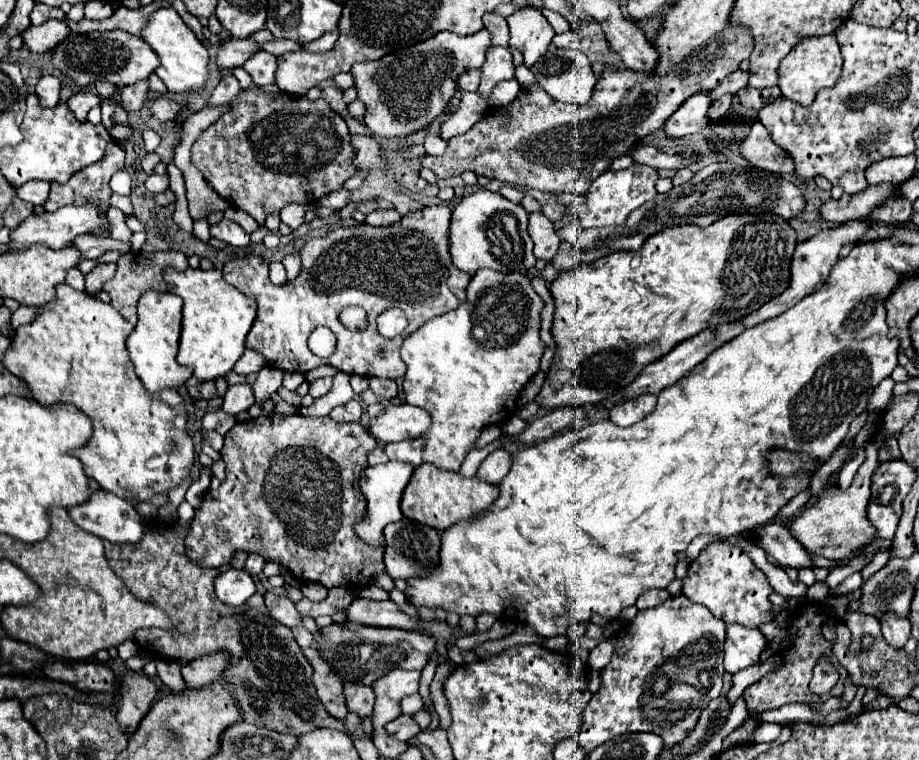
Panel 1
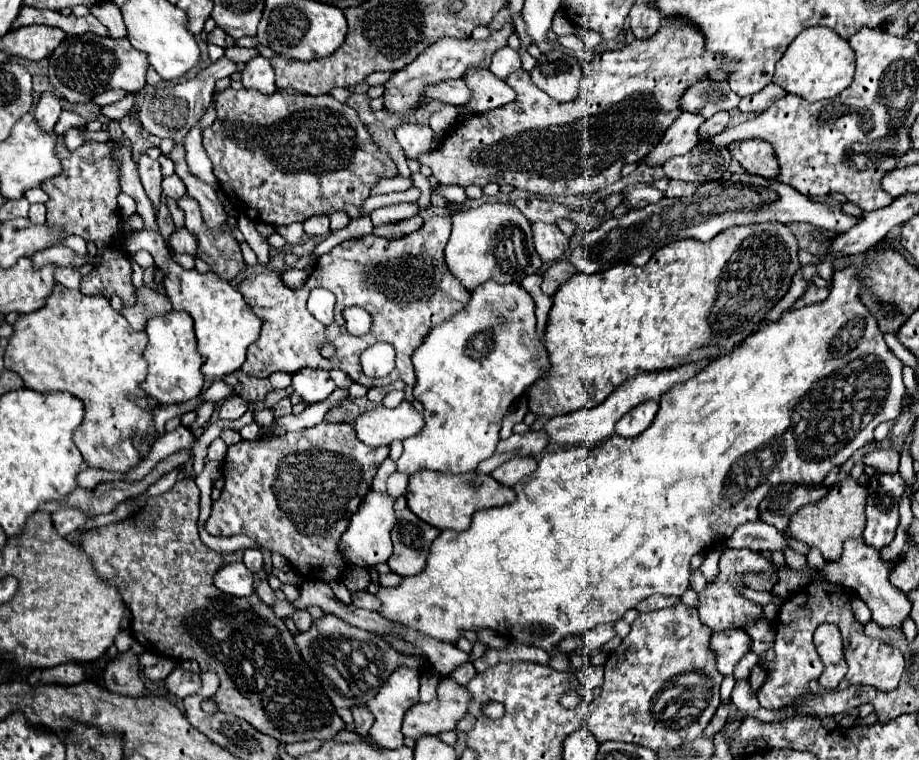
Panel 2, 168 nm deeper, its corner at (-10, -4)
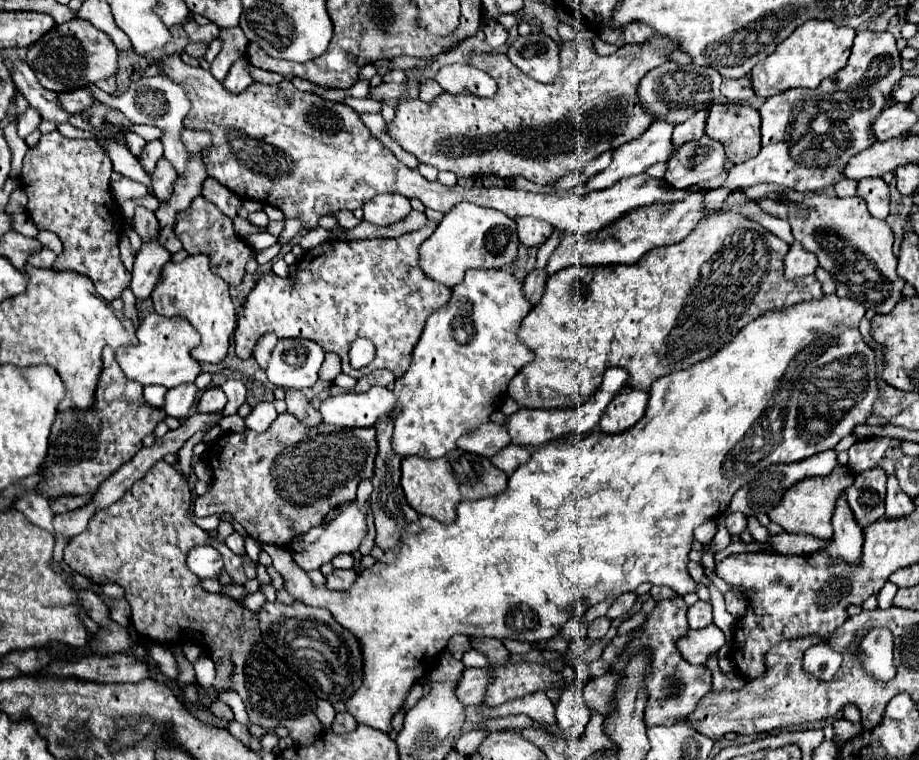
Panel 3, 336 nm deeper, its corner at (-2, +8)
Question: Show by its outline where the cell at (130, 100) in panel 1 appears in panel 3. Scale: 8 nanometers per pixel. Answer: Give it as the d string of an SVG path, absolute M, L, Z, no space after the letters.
M83 88L83 90L73 90L71 94L59 94L61 102L63 102L63 108L71 114L81 114L81 112L87 112L93 104L95 104L95 98L91 94L89 88Z

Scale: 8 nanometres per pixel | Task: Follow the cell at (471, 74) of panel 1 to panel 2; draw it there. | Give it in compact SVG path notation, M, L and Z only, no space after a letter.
M459 78L459 80L447 80L447 82L439 82L435 86L427 86L425 98L423 98L421 104L429 104L429 102L437 100L437 102L447 102L447 104L461 106L469 98L471 98L471 92L465 86L465 82Z

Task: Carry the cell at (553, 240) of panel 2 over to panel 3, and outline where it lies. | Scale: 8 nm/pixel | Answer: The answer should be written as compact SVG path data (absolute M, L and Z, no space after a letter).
M523 216L517 218L517 234L523 246L533 248L533 246L541 246L545 244L545 240L551 236L553 228L549 226L549 222L543 222L539 218L531 218L531 216Z

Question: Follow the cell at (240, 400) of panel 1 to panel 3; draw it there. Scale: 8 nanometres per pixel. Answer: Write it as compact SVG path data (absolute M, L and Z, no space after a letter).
M211 386L201 394L201 398L197 402L197 410L203 414L213 414L213 412L221 412L225 408L225 404L227 404L225 392L217 386Z

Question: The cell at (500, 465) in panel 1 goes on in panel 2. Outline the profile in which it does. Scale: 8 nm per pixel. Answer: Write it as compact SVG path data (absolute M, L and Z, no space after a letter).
M513 458L505 464L501 464L495 472L491 472L491 476L497 480L497 482L503 482L505 486L515 486L523 476L531 474L533 470L537 468L537 460L535 458Z

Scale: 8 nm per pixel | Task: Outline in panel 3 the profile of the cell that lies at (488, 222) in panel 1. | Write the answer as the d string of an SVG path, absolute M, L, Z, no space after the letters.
M461 202L443 216L431 238L423 242L419 256L423 272L429 278L453 288L463 280L469 268L503 268L505 264L515 262L517 248L519 236L515 220L511 220L499 210L483 208L471 202Z

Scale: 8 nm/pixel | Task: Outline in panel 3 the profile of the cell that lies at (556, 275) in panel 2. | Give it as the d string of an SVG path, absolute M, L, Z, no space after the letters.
M531 270L523 282L523 288L525 288L525 294L527 294L527 300L535 306L541 296L543 296L543 290L545 290L545 282L547 282L547 272L545 270Z

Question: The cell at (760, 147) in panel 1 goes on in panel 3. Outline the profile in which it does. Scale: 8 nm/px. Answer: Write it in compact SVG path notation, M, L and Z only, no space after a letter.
M713 104L709 108L705 134L725 146L725 154L733 164L755 158L761 150L759 112L751 106Z

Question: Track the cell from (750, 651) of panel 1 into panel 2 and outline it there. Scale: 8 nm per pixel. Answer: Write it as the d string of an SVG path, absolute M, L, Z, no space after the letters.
M721 630L711 636L711 648L717 670L723 676L729 676L739 658L751 650L751 638L743 630Z

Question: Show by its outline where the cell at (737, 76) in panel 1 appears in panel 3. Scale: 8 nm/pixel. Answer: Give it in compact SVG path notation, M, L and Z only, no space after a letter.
M665 62L663 66L657 66L651 70L643 82L639 84L639 98L651 114L655 114L655 120L667 120L671 124L685 122L695 110L709 108L719 98L721 88L721 74L713 70L711 66L681 66L677 62Z

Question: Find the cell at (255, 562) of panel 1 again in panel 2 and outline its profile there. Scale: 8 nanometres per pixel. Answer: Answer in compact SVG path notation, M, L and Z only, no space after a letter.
M257 548L245 550L245 554L243 554L243 564L245 564L247 570L251 570L253 574L259 574L261 568L263 568L263 556L261 556L261 550L257 550Z

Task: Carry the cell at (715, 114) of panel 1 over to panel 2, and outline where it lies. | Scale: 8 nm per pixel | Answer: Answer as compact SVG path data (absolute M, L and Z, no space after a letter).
M719 112L719 114L711 116L709 120L705 120L699 126L699 142L707 142L709 138L721 134L727 128L727 122L729 122L729 112Z

